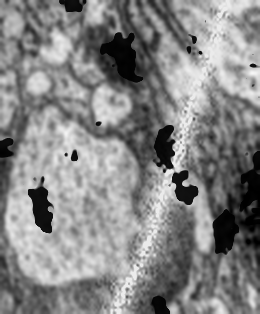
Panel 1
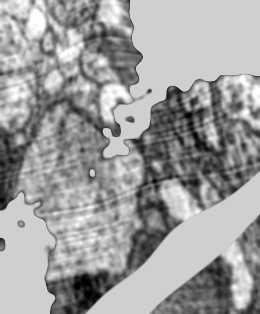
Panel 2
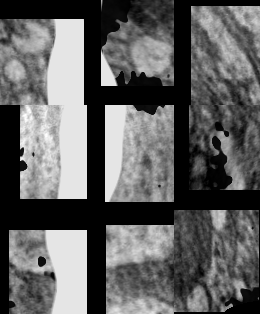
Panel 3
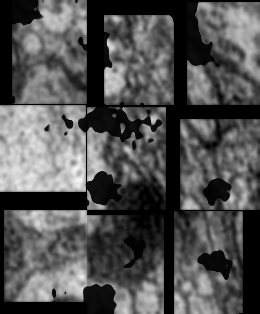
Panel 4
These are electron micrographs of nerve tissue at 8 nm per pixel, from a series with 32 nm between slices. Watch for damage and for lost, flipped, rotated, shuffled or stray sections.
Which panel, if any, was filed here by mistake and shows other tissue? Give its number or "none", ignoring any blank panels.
none

